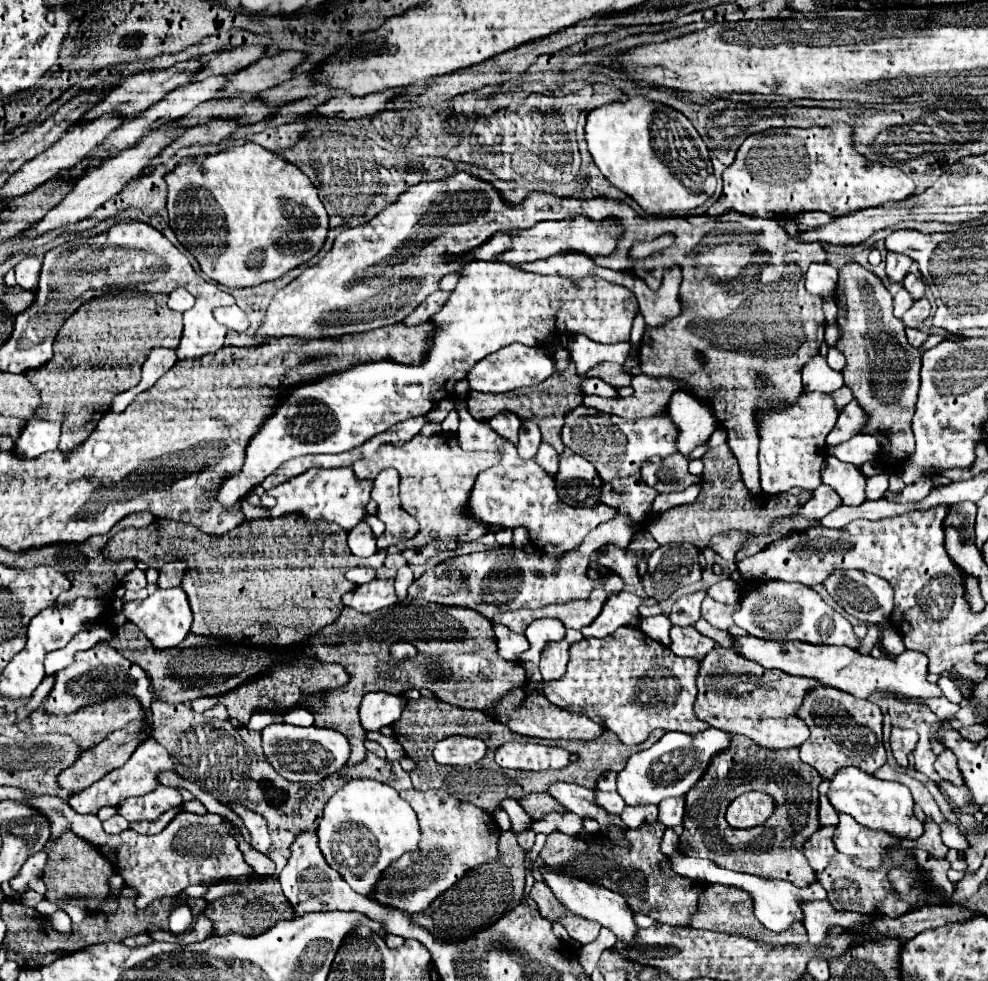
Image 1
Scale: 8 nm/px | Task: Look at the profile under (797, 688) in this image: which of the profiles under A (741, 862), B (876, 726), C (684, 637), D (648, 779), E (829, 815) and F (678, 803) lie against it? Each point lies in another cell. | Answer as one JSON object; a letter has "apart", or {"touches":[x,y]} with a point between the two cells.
{"A":{"touches":[762,747]},"B":{"touches":[802,719]},"C":{"touches":[708,652]},"D":{"touches":[720,729]},"E":"apart","F":"apart"}

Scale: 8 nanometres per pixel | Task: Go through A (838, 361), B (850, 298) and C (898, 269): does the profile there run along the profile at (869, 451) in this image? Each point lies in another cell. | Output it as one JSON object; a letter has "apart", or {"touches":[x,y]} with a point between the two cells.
{"A":"apart","B":{"touches":[876,437]},"C":"apart"}

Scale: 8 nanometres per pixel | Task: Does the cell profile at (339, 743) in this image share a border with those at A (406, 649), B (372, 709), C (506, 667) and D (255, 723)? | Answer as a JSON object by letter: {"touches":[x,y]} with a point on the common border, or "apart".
{"A":"apart","B":"apart","C":{"touches":[342,734]},"D":{"touches":[271,724]}}

